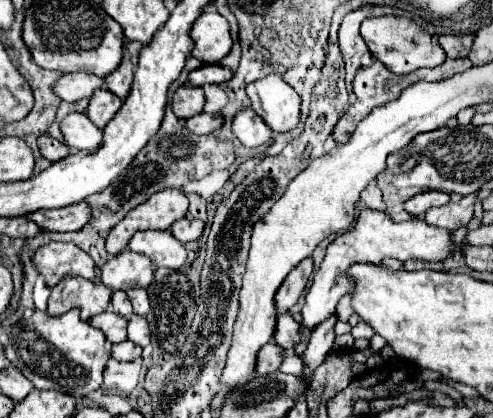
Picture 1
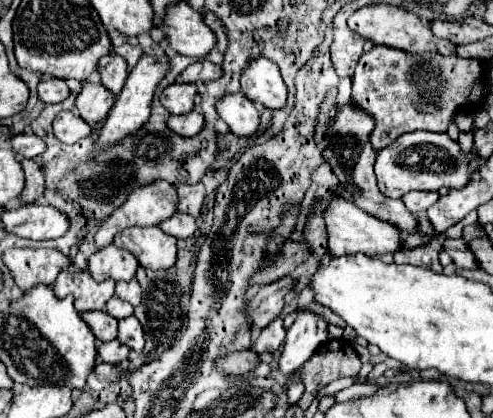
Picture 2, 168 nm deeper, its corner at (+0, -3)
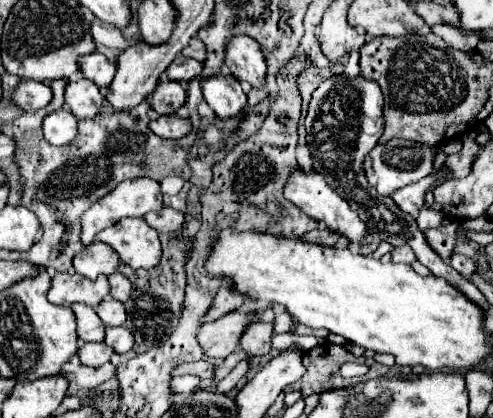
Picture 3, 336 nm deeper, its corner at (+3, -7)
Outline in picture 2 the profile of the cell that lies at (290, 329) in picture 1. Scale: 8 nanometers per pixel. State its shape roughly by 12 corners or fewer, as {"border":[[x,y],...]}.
{"border":[[281,319],[271,321],[255,339],[255,351],[277,351],[285,339]]}

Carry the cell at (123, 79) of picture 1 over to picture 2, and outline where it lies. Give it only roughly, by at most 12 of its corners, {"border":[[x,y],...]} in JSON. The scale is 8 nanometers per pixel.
{"border":[[109,53],[99,59],[97,73],[113,95],[127,79],[127,63]]}

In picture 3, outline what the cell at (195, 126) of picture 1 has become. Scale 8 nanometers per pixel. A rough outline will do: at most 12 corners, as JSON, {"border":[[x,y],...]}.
{"border":[[160,115],[150,129],[164,139],[182,139],[192,121],[178,115]]}

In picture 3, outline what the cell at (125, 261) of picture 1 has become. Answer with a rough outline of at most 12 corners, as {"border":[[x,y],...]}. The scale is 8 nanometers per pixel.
{"border":[[100,243],[84,247],[76,271],[92,281],[116,273],[120,257]]}

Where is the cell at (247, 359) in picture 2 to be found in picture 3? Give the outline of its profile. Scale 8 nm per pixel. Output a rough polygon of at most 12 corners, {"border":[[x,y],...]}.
{"border":[[210,361],[182,363],[172,375],[214,377]]}

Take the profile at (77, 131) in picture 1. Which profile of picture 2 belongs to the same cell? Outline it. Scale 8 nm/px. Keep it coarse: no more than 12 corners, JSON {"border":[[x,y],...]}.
{"border":[[77,111],[53,119],[53,135],[67,145],[91,133]]}

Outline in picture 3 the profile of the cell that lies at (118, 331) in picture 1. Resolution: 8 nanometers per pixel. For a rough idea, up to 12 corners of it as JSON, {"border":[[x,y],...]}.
{"border":[[90,305],[70,307],[78,321],[78,339],[104,341],[104,323]]}

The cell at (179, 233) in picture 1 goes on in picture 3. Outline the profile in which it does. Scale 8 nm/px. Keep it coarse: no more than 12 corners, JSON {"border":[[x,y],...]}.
{"border":[[164,207],[144,215],[158,233],[174,233],[184,225],[184,213]]}

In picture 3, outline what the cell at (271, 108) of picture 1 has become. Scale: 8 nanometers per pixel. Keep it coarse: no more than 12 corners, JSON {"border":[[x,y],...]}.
{"border":[[232,37],[224,63],[238,81],[266,85],[266,61],[252,37]]}

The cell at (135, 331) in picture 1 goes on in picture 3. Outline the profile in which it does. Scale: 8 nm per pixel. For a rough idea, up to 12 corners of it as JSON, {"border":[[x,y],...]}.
{"border":[[108,327],[104,343],[116,353],[134,347],[126,327]]}

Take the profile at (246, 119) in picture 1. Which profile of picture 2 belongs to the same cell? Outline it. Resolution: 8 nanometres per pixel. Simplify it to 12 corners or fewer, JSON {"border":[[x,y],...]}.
{"border":[[241,91],[215,105],[237,135],[259,129],[259,111]]}

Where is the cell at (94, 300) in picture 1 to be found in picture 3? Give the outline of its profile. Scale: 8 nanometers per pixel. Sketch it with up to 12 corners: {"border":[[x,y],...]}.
{"border":[[56,273],[48,301],[96,307],[110,285],[78,273]]}

